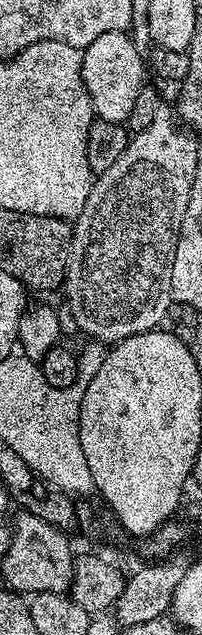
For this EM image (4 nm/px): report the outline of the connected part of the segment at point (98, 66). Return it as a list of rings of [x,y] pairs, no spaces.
[[[113,31],[100,33],[92,45],[82,51],[82,76],[84,85],[90,94],[90,104],[94,107],[97,118],[113,123],[125,124],[136,104],[136,95],[140,93],[144,78],[144,55],[133,38],[127,32]]]

